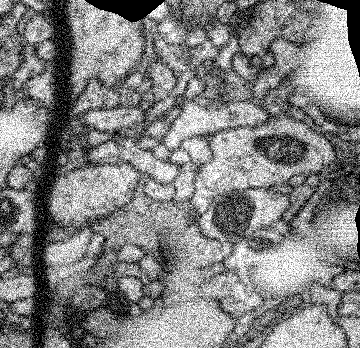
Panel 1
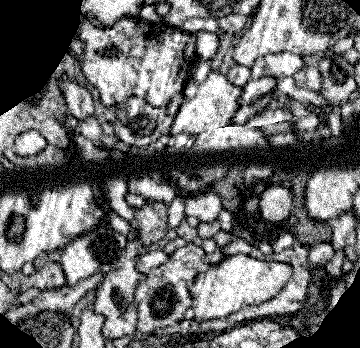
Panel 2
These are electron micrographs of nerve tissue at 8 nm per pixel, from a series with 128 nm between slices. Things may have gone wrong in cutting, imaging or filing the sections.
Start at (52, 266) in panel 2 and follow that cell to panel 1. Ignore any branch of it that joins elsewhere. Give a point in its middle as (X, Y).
(301, 195)

